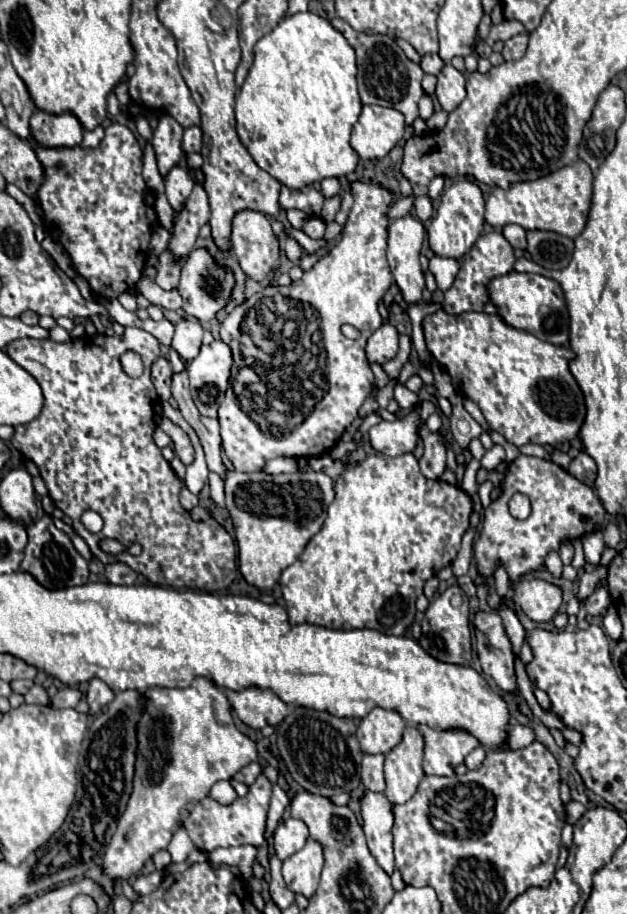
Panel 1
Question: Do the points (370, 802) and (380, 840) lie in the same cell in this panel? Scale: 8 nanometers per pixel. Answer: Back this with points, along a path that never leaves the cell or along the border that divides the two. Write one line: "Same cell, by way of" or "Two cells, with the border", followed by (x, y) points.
Same cell, by way of (376, 820)

